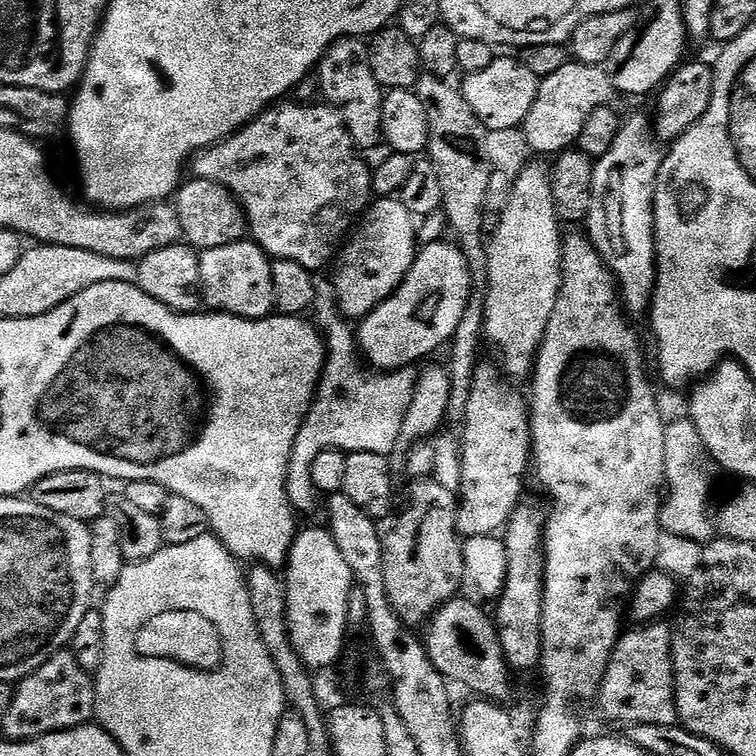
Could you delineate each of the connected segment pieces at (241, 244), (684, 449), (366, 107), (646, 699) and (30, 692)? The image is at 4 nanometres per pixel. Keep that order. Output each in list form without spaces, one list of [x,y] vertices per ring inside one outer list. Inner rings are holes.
[[[245,238],[230,246],[214,246],[214,250],[199,253],[200,257],[200,295],[205,309],[216,314],[241,316],[247,320],[262,320],[274,312],[274,280],[272,260],[259,244]]]
[[[691,419],[676,420],[664,429],[664,475],[666,477],[666,499],[660,509],[660,523],[663,531],[678,534],[682,538],[707,541],[713,535],[714,524],[708,521],[708,491],[712,484],[704,469],[706,453],[701,447],[700,435]],[[708,536],[708,537],[707,537]]]
[[[360,38],[339,40],[332,44],[330,50],[320,59],[318,77],[320,88],[324,91],[323,99],[329,105],[342,110],[344,125],[357,149],[372,148],[381,143],[382,137],[382,102],[385,89],[381,88],[374,70],[370,70],[368,44]]]
[[[648,622],[621,635],[608,663],[599,700],[605,718],[616,724],[673,726],[677,723],[676,689],[672,682],[672,630],[667,623]]]
[[[70,650],[54,653],[38,670],[34,670],[15,685],[10,708],[7,710],[4,725],[5,741],[25,744],[46,734],[66,732],[80,728],[95,717],[96,686],[93,677],[83,670]]]

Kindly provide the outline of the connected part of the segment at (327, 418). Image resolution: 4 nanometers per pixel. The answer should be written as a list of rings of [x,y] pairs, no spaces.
[[[324,274],[317,275],[314,290],[310,316],[326,341],[326,355],[316,395],[304,425],[298,430],[298,438],[294,438],[294,450],[290,454],[286,494],[293,512],[297,514],[310,511],[318,499],[318,493],[308,478],[308,468],[320,452],[365,452],[387,457],[395,453],[417,378],[412,368],[383,374],[376,370],[363,372],[360,369],[357,333],[336,303],[336,288],[331,279]]]

